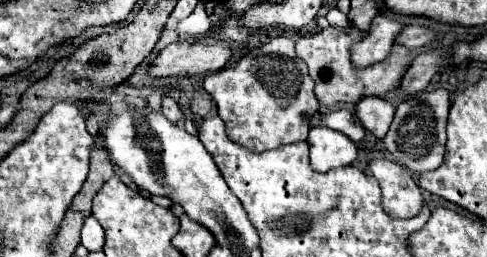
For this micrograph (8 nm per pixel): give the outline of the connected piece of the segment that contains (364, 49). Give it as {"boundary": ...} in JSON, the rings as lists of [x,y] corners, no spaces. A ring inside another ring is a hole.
{"boundary":[[[375,16],[369,34],[351,46],[351,62],[355,68],[367,68],[389,56],[389,46],[403,26],[391,16]]]}

